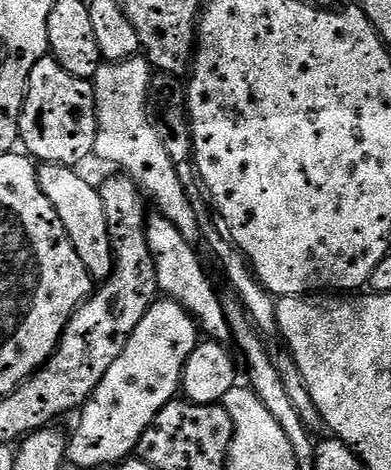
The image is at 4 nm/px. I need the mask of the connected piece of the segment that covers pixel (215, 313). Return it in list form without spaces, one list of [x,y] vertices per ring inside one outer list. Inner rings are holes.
[[[157,212],[151,213],[146,219],[146,235],[148,236],[148,252],[152,252],[152,264],[156,264],[156,280],[159,291],[169,301],[181,304],[194,317],[199,331],[209,341],[229,343],[231,335],[227,317],[224,316],[224,308],[222,307],[222,294],[219,291],[214,291],[214,282],[206,275],[206,270],[202,267],[202,258],[198,255],[199,251],[188,244],[188,240],[184,240],[184,236],[180,236],[180,232],[176,229],[176,224],[172,224],[172,220],[168,220],[163,214]]]

